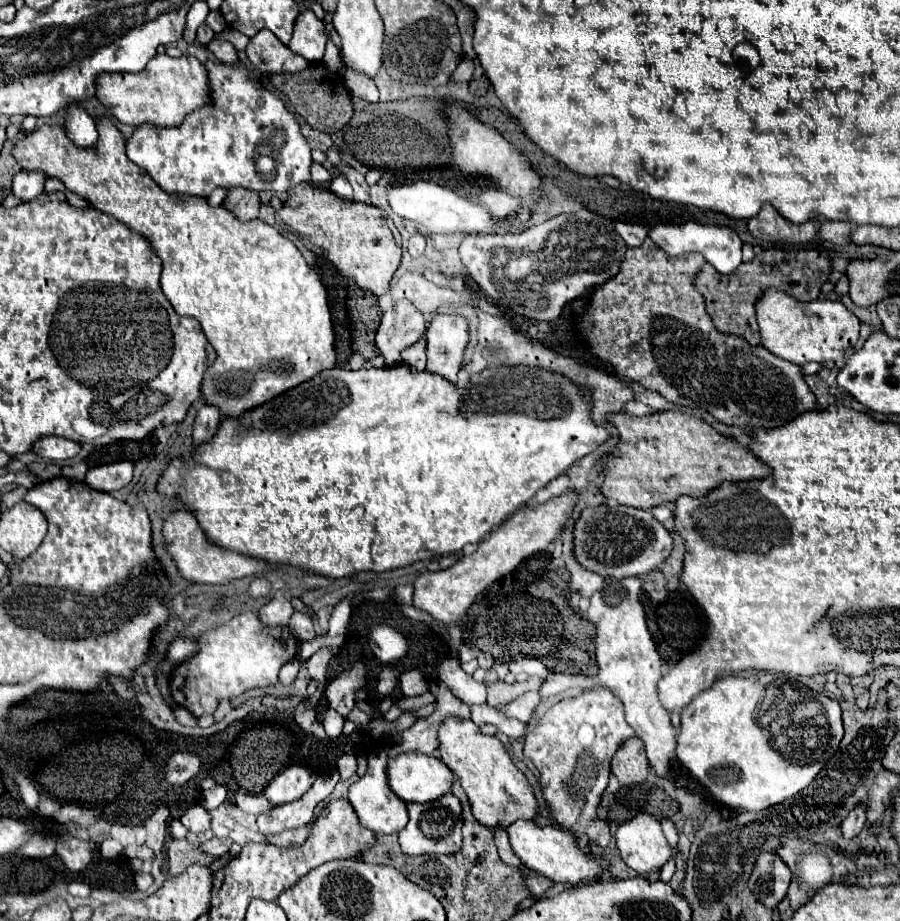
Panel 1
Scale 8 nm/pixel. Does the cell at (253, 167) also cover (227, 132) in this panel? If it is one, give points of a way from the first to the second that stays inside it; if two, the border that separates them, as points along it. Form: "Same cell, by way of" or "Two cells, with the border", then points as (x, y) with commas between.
Same cell, by way of (227, 163)

